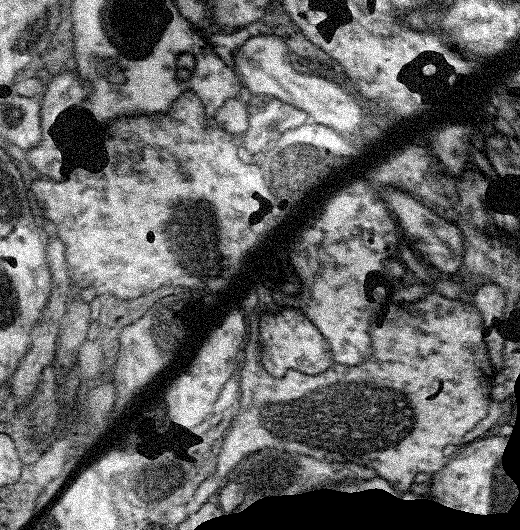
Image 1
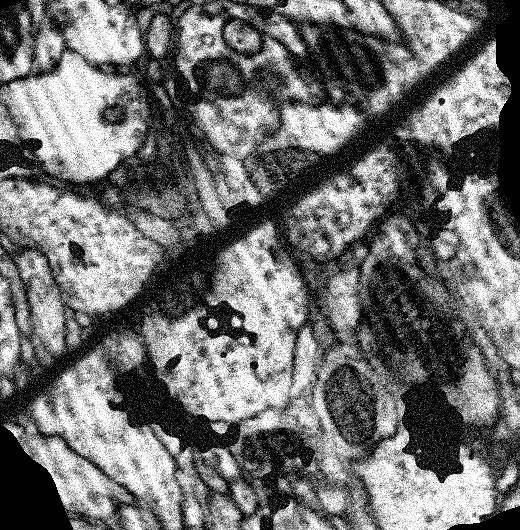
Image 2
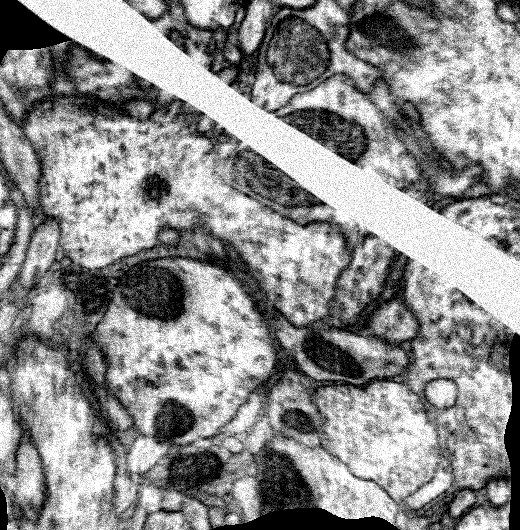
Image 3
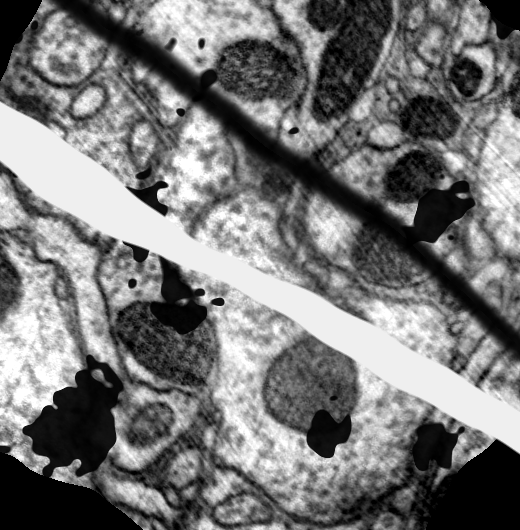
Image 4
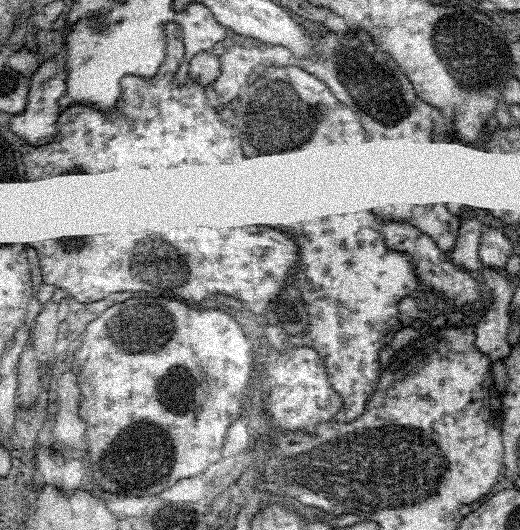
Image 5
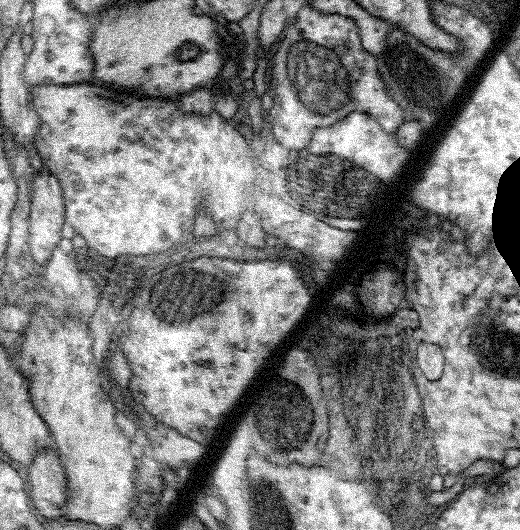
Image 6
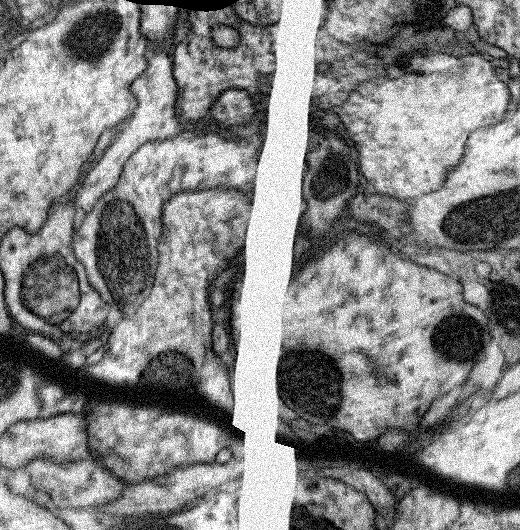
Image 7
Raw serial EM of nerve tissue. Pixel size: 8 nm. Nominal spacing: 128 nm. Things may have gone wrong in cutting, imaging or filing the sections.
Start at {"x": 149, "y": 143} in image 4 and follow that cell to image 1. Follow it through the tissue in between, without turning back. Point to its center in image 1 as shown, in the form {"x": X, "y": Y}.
{"x": 440, "y": 242}

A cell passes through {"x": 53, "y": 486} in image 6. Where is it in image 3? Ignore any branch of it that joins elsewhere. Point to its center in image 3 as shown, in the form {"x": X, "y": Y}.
{"x": 32, "y": 485}

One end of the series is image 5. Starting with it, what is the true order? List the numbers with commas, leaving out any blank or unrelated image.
5, 1, 4, 7, 3, 6, 2

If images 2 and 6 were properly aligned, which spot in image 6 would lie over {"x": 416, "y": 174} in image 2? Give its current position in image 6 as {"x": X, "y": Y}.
{"x": 418, "y": 257}

